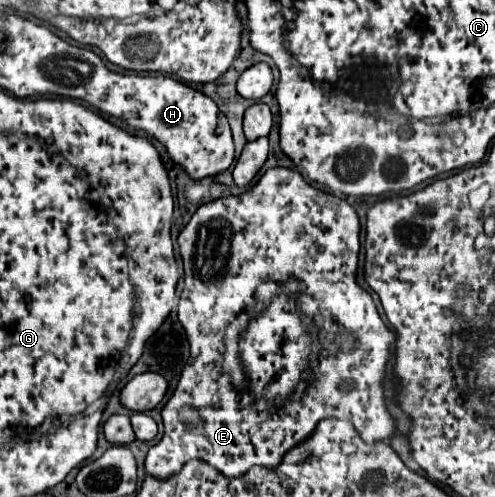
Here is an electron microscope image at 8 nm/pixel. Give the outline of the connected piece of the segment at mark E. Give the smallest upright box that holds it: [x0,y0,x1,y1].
[145,168,395,478]

